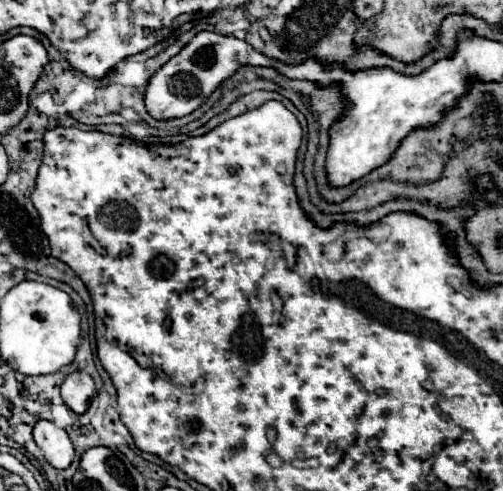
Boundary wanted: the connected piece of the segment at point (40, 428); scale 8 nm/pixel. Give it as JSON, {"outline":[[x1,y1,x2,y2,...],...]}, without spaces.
{"outline":[[38,421,32,429,32,435,36,445,42,449,44,459,54,469,66,469,72,463,74,447,62,427,56,427,52,421]]}

